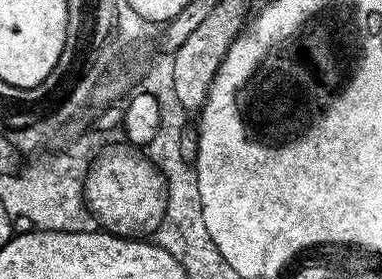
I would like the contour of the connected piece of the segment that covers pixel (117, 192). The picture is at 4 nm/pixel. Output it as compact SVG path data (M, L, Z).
M128 142L107 145L86 167L84 206L88 215L92 219L94 216L101 223L98 225L113 236L152 237L164 216L165 197L165 174L150 162L148 155L140 147Z

